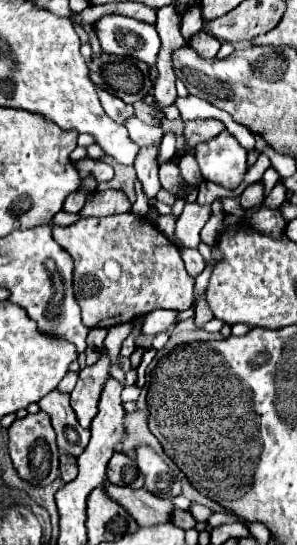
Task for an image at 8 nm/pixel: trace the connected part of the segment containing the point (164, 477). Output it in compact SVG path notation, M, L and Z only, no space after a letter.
M146 444L136 446L136 466L144 474L144 488L160 498L174 498L180 494L180 484L172 482L170 466Z

